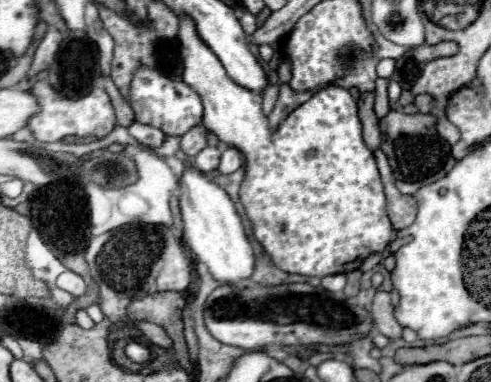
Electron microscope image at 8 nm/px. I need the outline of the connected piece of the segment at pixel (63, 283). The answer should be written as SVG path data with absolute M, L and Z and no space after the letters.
M64 271L64 273L58 277L56 283L58 283L60 289L64 289L64 291L76 295L76 297L80 297L80 295L86 293L86 283L84 283L84 279L82 279L78 273L74 273L74 271Z

